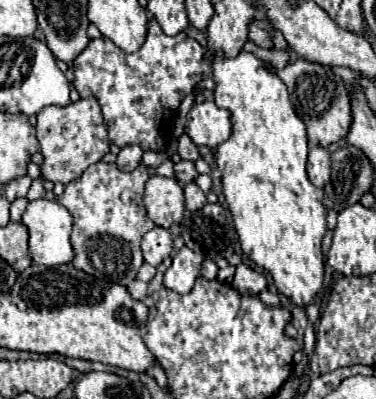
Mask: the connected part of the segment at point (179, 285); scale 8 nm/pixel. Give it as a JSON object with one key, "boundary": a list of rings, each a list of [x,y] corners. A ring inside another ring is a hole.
{"boundary":[[[182,246],[174,254],[172,266],[164,274],[164,286],[178,294],[190,292],[194,286],[194,280],[200,274],[200,264],[202,264],[202,258],[196,256],[190,248]]]}

